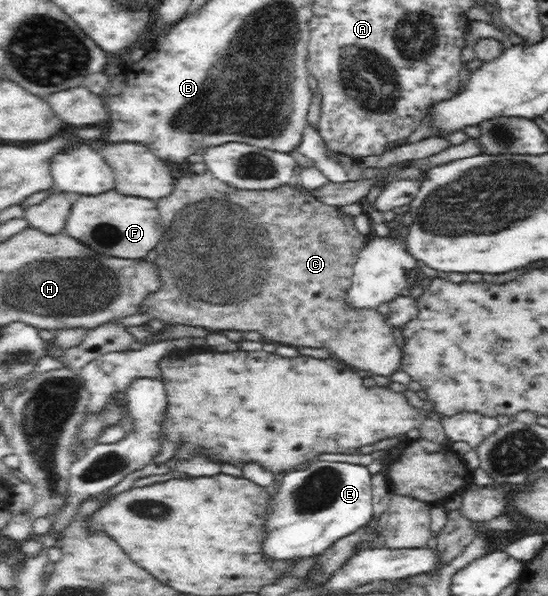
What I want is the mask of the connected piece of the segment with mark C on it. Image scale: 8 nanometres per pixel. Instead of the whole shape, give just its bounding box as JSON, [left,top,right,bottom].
[143,171,404,376]

